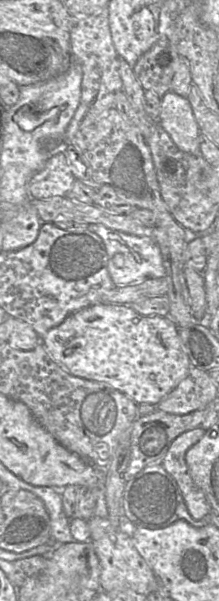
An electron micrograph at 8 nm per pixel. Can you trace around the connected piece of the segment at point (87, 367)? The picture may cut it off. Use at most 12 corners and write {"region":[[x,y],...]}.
{"region":[[92,304],[41,337],[69,374],[157,405],[191,367],[169,317]]}

